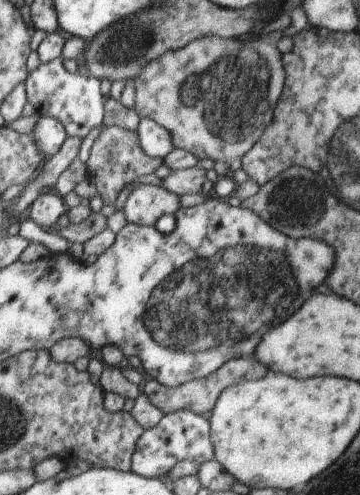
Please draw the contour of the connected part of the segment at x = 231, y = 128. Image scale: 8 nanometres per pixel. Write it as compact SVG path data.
M208 35L148 61L133 82L136 89L134 110L141 119L152 119L164 127L172 137L174 148L190 151L200 160L230 163L242 159L272 123L274 109L284 89L285 71L276 43L272 43L270 37L240 41L234 37L222 39L218 35Z

